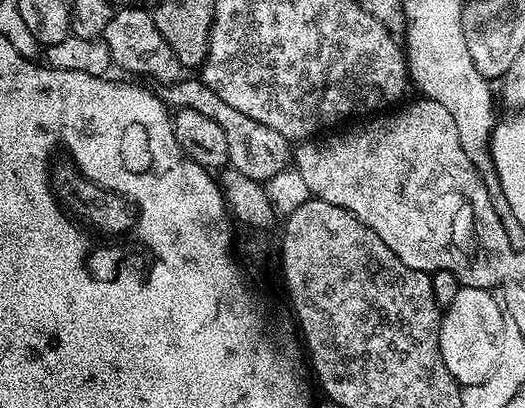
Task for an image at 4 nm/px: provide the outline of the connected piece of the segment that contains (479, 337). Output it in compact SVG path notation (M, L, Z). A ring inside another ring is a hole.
M460 286L440 316L438 344L442 361L460 386L474 387L483 383L497 366L505 311L500 300L492 295L488 288Z

